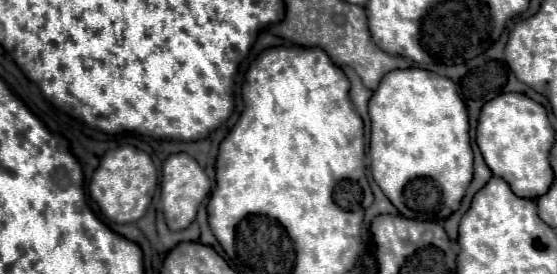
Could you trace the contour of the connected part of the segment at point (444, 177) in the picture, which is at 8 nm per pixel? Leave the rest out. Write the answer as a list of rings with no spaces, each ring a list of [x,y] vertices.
[[[423,68],[393,70],[383,76],[379,88],[369,100],[371,118],[371,174],[383,194],[393,202],[405,218],[415,220],[445,220],[459,208],[467,184],[473,178],[473,152],[469,144],[469,118],[455,84],[439,74]]]

